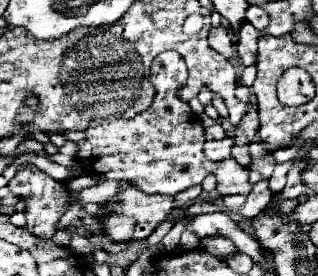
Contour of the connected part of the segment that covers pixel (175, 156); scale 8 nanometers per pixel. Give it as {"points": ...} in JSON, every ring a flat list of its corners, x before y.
{"points":[[177,51,159,53,153,59,149,77,151,77,151,85,157,91,155,91,153,103,149,105,149,109,145,109,145,113,137,113,133,119,117,119,117,121,111,121,111,123,99,125,99,127,91,127,85,131,87,137,83,141,79,141,79,153,77,153,77,159,83,167,83,171,85,173,97,171,97,173,103,173,105,179,129,181,145,193,163,193,163,195,177,195,179,191,185,191,193,185,199,185,205,175,215,173,219,179,219,183,217,183,219,195,235,195,235,193,249,195,253,189,253,185,249,183,249,167,239,165,239,175,237,175,237,171,233,167,235,163,229,163,229,161,215,163,215,161,209,161,203,153,203,135,205,133,203,133,201,119,199,119,199,115,195,115,191,111,189,103,181,101,177,95,177,91,185,85,187,77,189,77,185,59]]}

